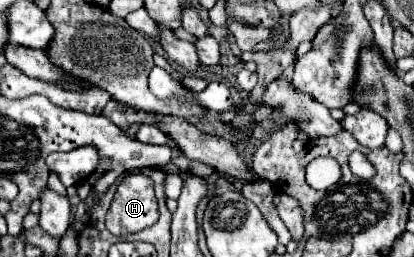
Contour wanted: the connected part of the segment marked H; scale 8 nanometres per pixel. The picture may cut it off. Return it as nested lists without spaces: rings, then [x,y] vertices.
[[[127,174],[117,186],[107,212],[107,230],[115,236],[141,232],[159,218],[153,180],[145,174]]]

